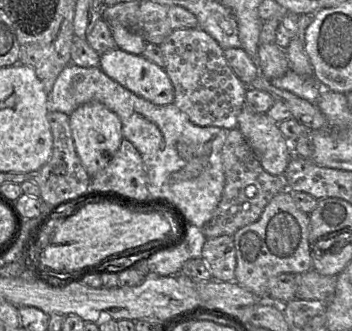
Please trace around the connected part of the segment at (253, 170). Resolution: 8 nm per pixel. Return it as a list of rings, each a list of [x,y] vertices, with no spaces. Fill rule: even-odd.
[[[237,127],[230,129],[224,142],[222,162],[225,186],[212,218],[202,228],[206,239],[222,235],[233,236],[240,228],[256,222],[275,195],[288,190],[284,174],[272,175],[268,173]]]

